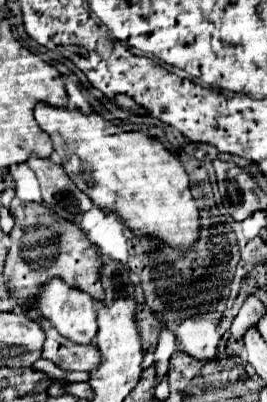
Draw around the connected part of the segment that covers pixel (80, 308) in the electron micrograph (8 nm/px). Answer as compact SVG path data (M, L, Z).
M51 278L39 288L37 296L27 304L25 314L31 318L35 318L35 314L37 314L37 316L49 320L61 336L65 336L77 344L89 344L89 342L93 342L93 338L97 334L97 322L95 322L95 308L93 306L95 306L95 300L87 292L75 290L73 286L67 286L61 278Z

